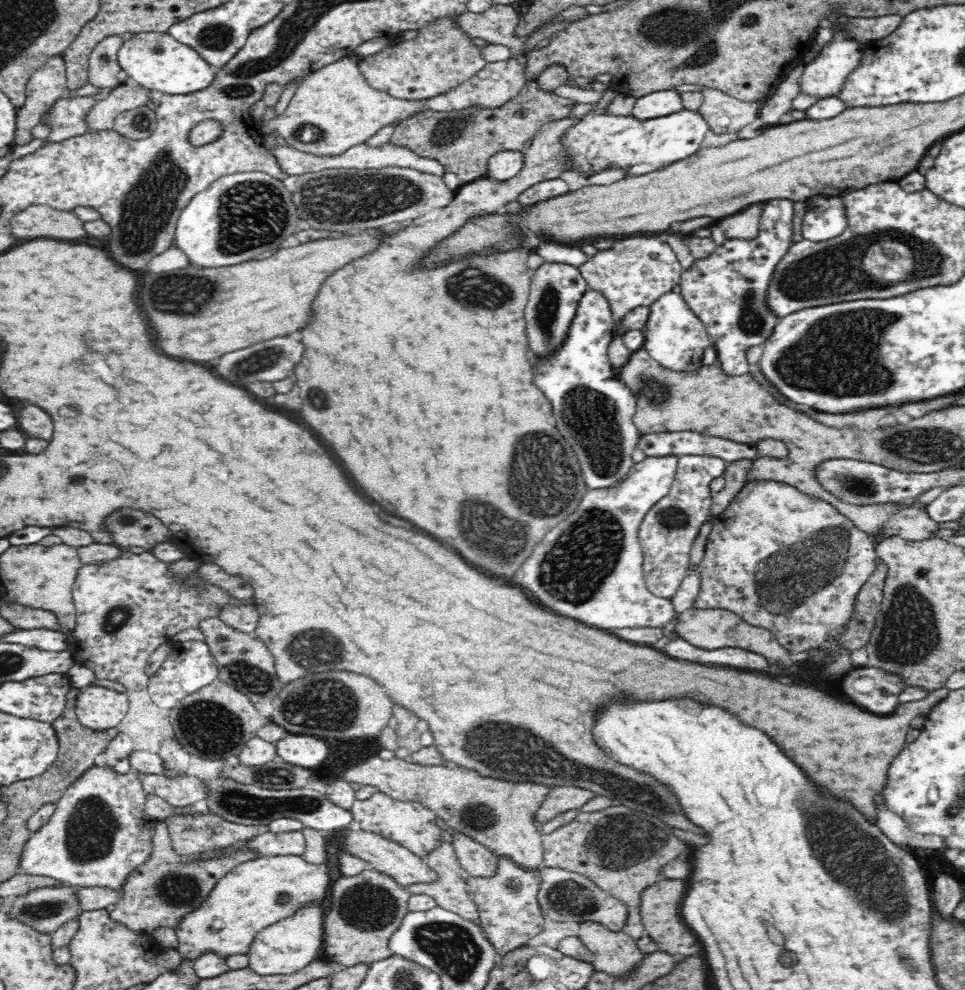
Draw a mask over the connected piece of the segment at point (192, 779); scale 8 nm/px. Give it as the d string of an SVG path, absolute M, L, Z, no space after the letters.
M142 772L138 773L138 779L142 783L142 788L147 795L156 795L163 800L166 800L173 808L190 807L198 800L206 799L206 787L202 785L202 781L192 774L186 774L183 777L172 777L171 779L166 775L149 775Z

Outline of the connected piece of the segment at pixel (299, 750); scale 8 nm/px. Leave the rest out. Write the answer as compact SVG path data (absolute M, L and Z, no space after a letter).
M288 733L286 738L275 744L277 756L284 762L315 770L314 766L322 764L330 752L330 746L324 739L312 736Z

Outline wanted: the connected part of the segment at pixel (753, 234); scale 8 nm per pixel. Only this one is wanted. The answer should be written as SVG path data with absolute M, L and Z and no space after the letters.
M762 203L752 204L744 211L719 220L717 225L724 231L726 239L755 239L760 232L764 207L765 204Z

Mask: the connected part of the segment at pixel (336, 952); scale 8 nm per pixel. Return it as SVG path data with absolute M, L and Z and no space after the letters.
M366 870L353 877L341 876L337 879L331 886L332 904L324 919L322 955L347 967L360 963L369 965L394 955L390 951L390 937L400 928L403 918L410 912L408 904L412 894L404 889L389 874L379 870Z

